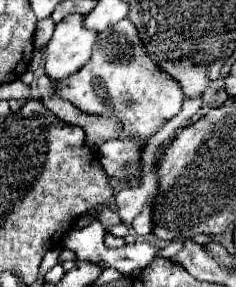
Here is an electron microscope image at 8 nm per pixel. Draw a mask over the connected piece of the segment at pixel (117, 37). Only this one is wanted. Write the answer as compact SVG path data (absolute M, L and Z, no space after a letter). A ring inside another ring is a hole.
M128 19L98 33L92 59L72 73L72 77L60 79L58 93L86 113L114 117L122 123L122 139L106 141L98 147L98 153L108 177L124 181L128 187L136 187L142 181L142 143L174 119L182 111L182 103L186 99L180 83L150 59L136 27Z

